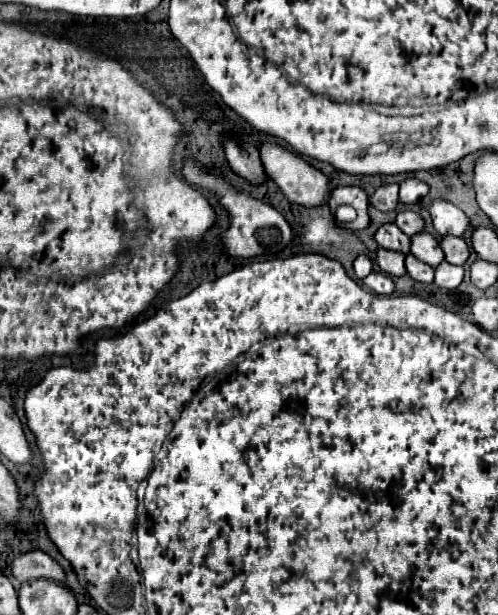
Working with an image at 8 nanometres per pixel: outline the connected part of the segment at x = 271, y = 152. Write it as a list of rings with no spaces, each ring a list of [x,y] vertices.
[[[262,143],[260,145],[260,161],[262,161],[266,175],[282,189],[282,193],[288,197],[288,201],[304,205],[304,207],[318,207],[324,201],[328,201],[328,195],[330,195],[328,177],[322,171],[314,169],[304,159],[300,159],[298,155],[294,155],[292,151],[288,151],[286,147],[276,145],[276,143]]]

